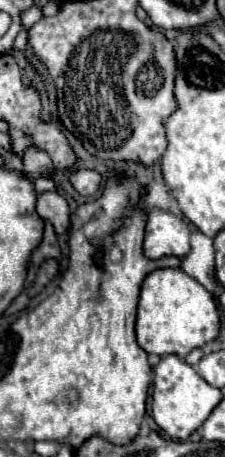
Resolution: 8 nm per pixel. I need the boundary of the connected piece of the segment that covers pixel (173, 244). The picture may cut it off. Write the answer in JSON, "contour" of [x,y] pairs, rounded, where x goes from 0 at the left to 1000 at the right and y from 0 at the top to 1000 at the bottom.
{"contour":[[[716,457],[644,462],[636,558],[653,567],[707,567],[733,558],[822,562],[840,545],[840,501],[822,484]]]}

